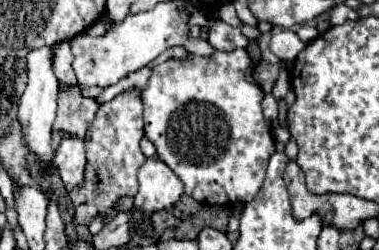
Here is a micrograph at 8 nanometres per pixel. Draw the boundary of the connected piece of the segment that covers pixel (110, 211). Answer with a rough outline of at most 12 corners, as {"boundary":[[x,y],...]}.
{"boundary":[[142,89],[98,109],[84,137],[74,225],[110,223],[146,161]]}

